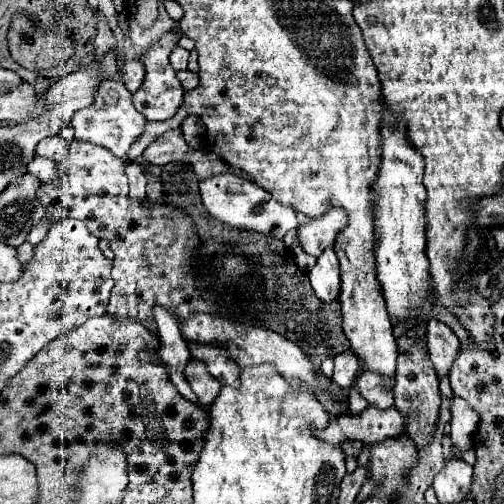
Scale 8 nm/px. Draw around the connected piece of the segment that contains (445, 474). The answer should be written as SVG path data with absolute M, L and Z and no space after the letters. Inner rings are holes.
M449 459L445 467L435 475L433 489L439 503L457 503L469 495L473 467L463 459Z

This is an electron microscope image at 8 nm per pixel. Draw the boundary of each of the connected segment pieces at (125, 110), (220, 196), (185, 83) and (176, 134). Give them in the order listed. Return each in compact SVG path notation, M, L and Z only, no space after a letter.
M107 79L99 85L99 91L95 93L95 99L91 107L85 107L83 111L77 111L71 119L71 127L75 129L75 137L107 147L113 155L121 157L127 153L129 145L143 133L147 119L133 107L131 93L119 79Z
M221 173L221 175L213 175L209 179L201 179L199 191L201 191L201 199L203 199L203 205L207 207L207 211L221 223L227 223L235 229L257 231L263 235L271 235L273 239L283 239L287 231L299 227L297 215L291 207L279 203L277 199L271 197L269 191L265 191L263 187L257 187L255 183L243 179L235 173Z
M177 71L177 79L181 81L181 87L183 87L185 91L195 89L197 83L199 83L199 77L197 77L195 73L191 73L191 71Z
M169 129L143 151L143 157L147 163L153 163L153 165L165 165L171 162L189 163L187 153L191 149L193 148L183 139L181 129Z

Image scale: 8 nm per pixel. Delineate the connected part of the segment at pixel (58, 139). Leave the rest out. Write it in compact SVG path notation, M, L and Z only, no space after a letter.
M61 135L47 137L47 139L43 139L43 141L37 145L37 155L39 155L39 157L53 159L55 163L59 163L59 161L63 161L63 159L67 157L67 143L63 141Z

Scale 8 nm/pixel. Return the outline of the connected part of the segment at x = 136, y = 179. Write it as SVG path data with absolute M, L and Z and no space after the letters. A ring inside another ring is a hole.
M129 163L125 167L127 179L129 179L129 199L131 201L145 201L145 183L147 177L143 173L143 167L139 163Z

